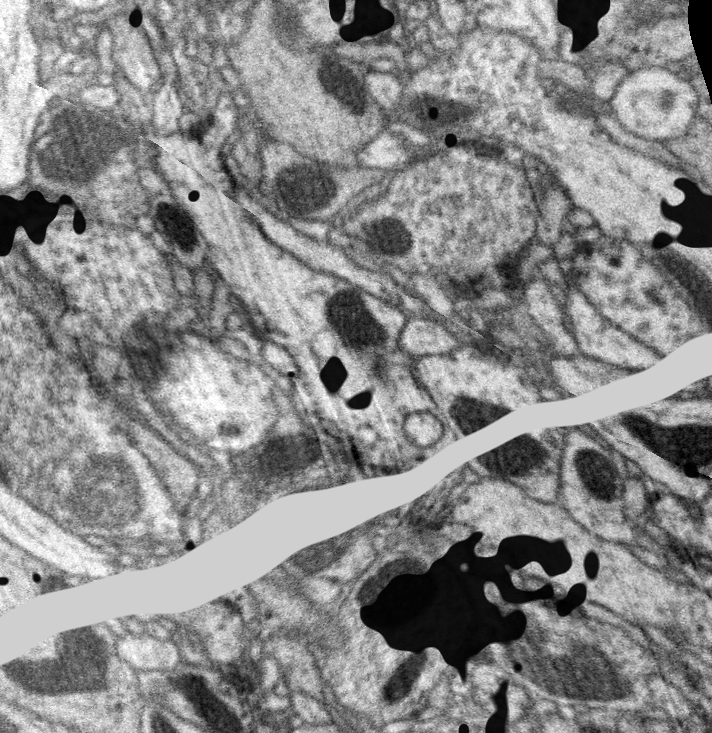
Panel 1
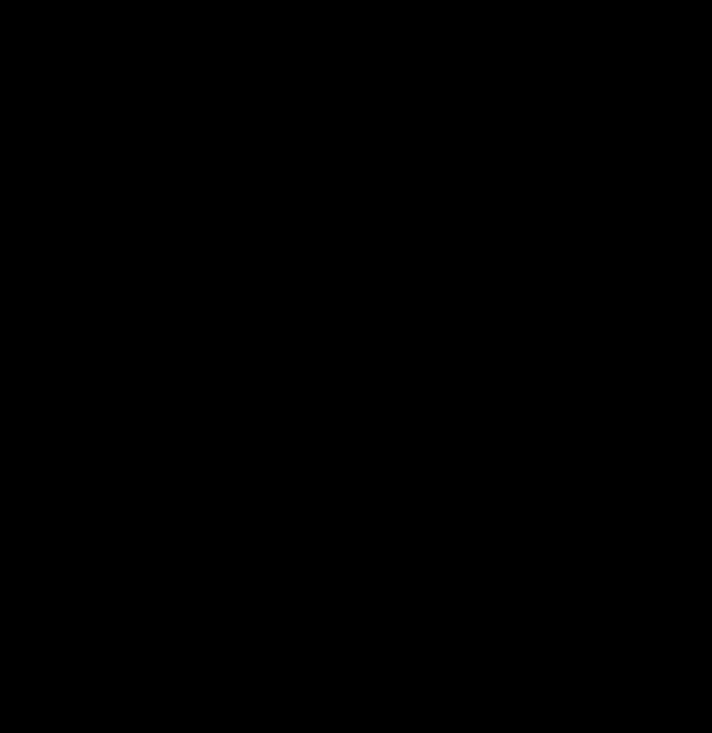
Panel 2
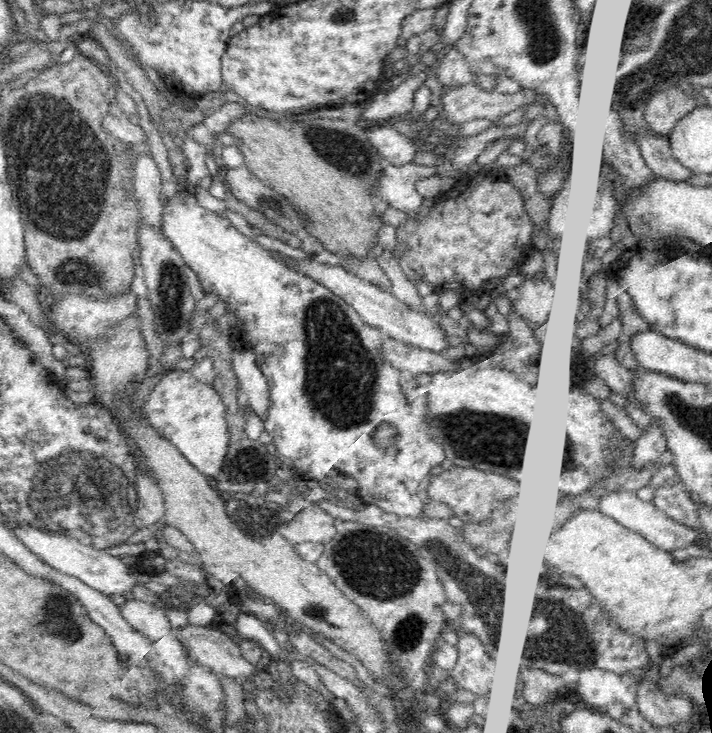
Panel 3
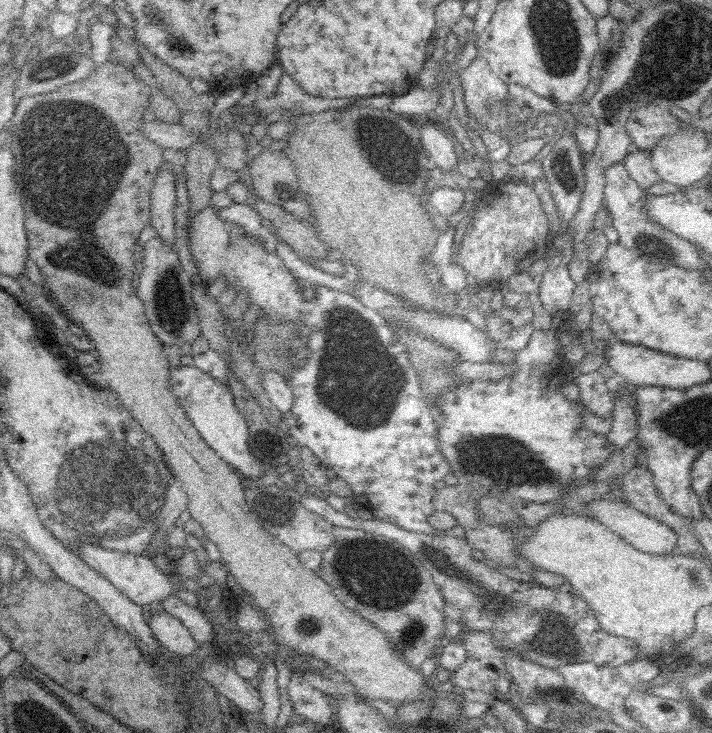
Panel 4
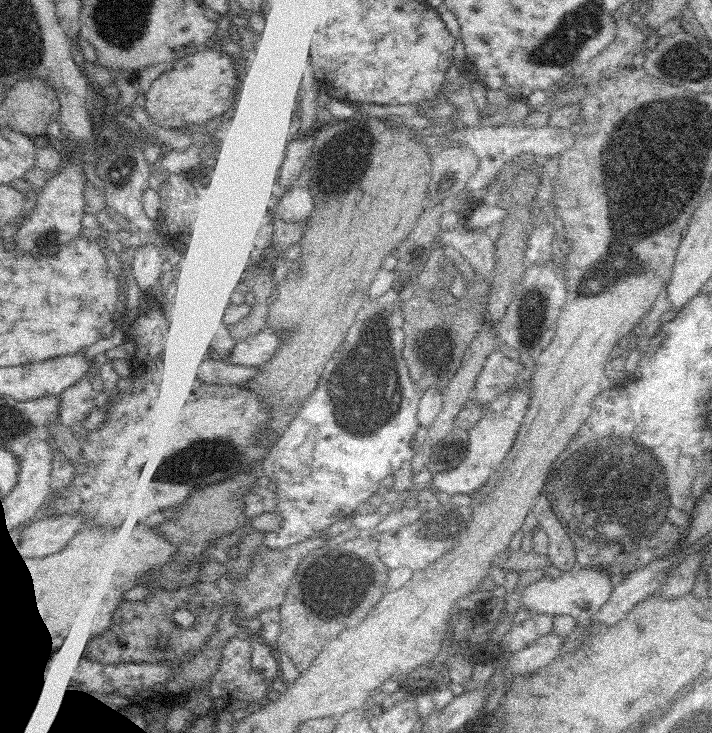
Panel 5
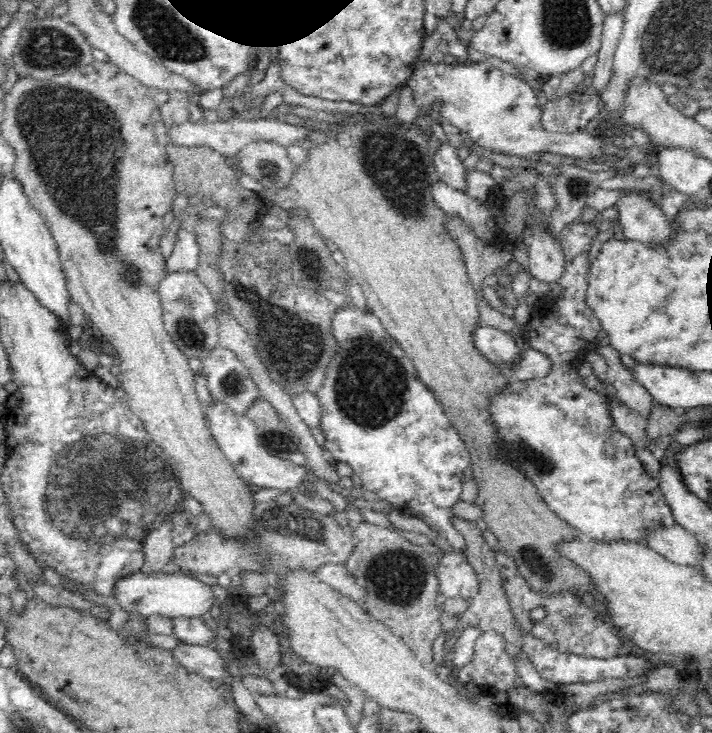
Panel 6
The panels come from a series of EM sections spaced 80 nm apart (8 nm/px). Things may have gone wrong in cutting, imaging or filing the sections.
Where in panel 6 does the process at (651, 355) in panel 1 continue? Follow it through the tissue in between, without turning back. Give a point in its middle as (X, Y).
(681, 390)

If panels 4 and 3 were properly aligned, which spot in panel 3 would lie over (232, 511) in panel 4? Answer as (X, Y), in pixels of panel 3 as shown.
(214, 521)

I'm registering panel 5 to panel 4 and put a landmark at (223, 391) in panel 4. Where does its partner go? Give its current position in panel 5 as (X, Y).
(490, 398)

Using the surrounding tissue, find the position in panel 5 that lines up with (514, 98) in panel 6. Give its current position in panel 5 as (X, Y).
(171, 87)

